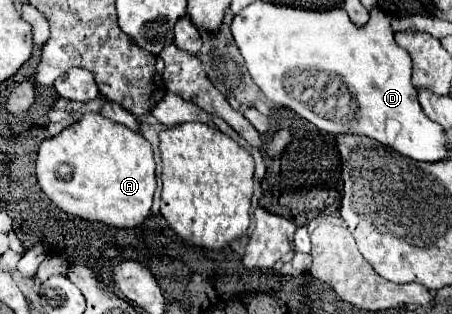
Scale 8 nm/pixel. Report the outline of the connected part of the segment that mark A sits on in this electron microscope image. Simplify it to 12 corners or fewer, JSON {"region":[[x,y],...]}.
{"region":[[96,112],[40,144],[64,212],[118,228],[150,216],[150,142]]}

